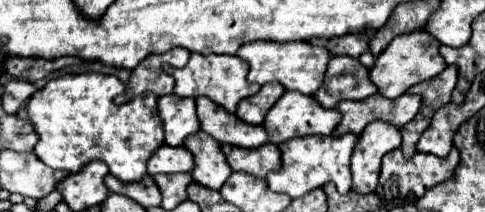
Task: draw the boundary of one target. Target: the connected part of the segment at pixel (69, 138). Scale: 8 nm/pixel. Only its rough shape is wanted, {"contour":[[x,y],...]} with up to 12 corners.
{"contour":[[61,75],[25,105],[35,155],[133,183],[165,143],[155,95]]}

